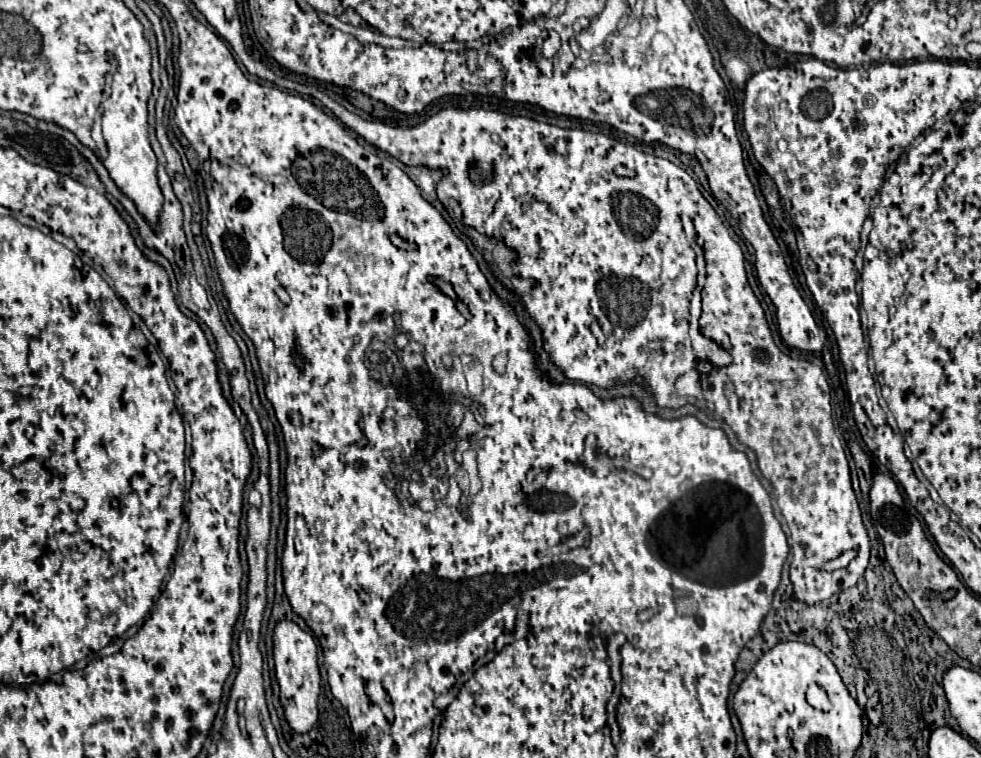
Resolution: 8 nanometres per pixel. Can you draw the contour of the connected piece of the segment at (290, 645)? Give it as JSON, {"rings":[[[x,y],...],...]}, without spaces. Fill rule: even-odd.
{"rings":[[[279,622],[275,628],[275,636],[273,636],[275,648],[273,648],[273,658],[275,658],[275,674],[277,674],[277,682],[281,686],[281,704],[285,708],[285,718],[287,714],[291,716],[291,724],[315,724],[317,722],[317,698],[321,692],[321,674],[319,674],[319,666],[317,666],[317,644],[315,638],[307,632],[303,632],[295,622]]]}

